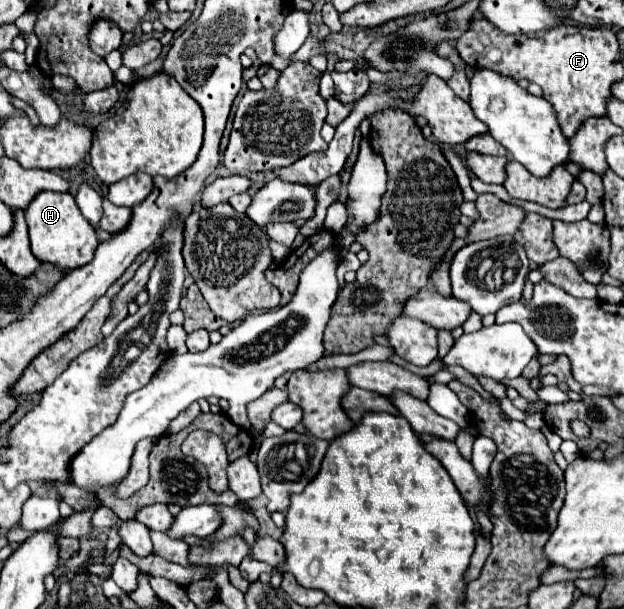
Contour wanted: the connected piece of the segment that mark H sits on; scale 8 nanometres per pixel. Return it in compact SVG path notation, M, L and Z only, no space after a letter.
M40 192L40 196L36 196L26 210L26 222L32 254L40 262L50 262L62 272L70 272L88 264L100 244L100 240L96 240L96 232L92 232L92 226L88 220L84 220L80 208L76 208L74 196L68 192Z

